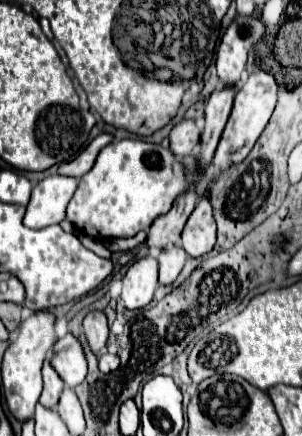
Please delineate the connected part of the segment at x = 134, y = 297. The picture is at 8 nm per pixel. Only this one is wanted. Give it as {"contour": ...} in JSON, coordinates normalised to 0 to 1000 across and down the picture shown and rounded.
{"contour":[[[477,589],[450,599],[417,635],[404,640],[404,695],[417,709],[470,709],[503,690],[503,677],[523,658],[523,599],[510,589]]]}

